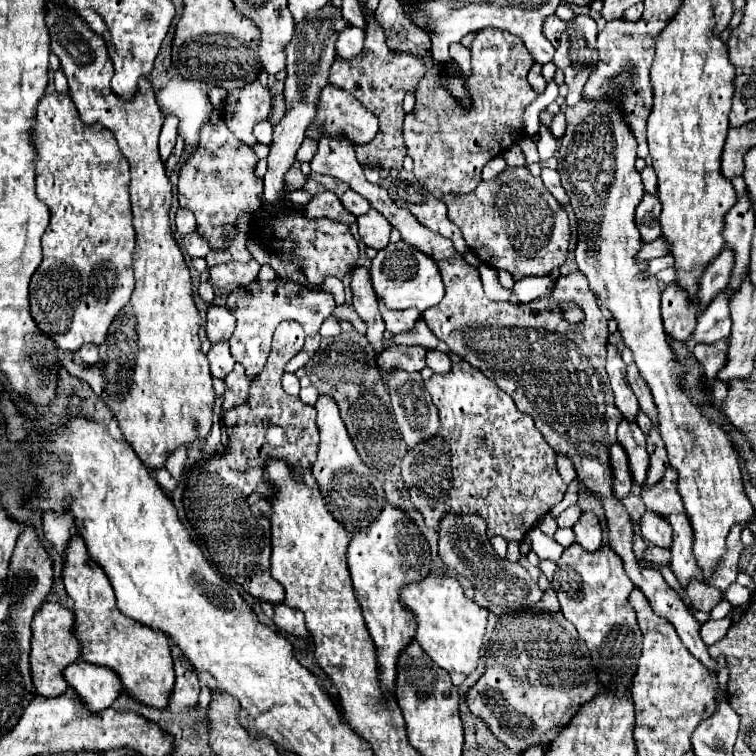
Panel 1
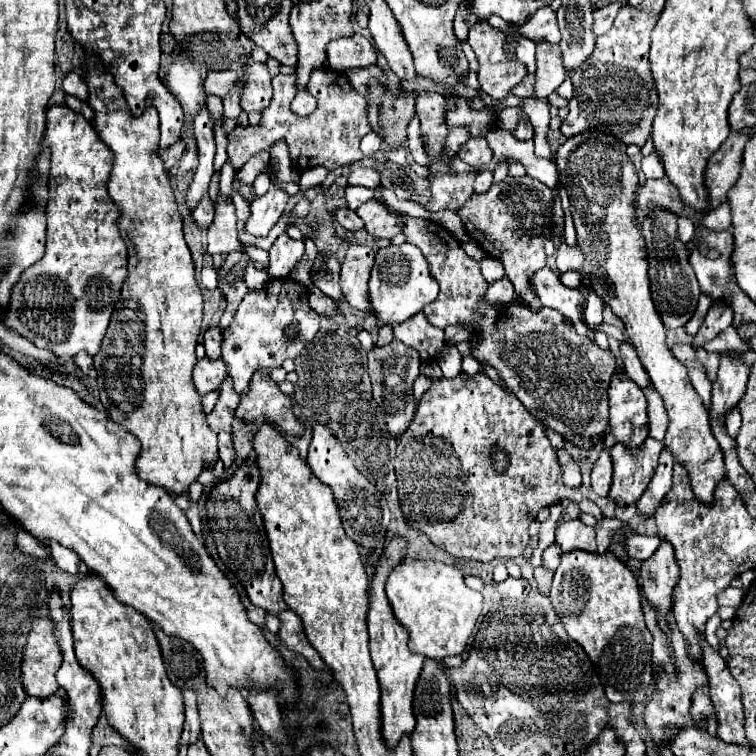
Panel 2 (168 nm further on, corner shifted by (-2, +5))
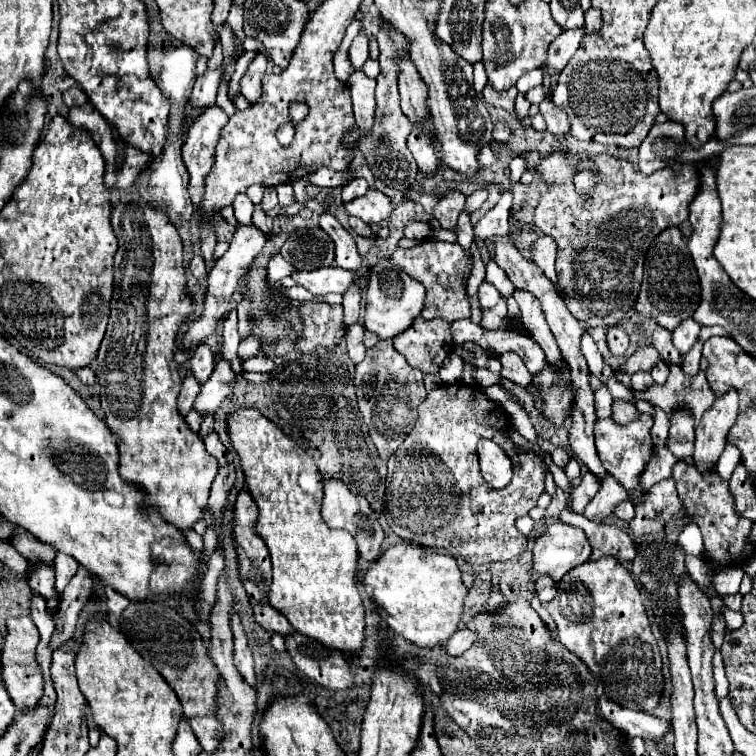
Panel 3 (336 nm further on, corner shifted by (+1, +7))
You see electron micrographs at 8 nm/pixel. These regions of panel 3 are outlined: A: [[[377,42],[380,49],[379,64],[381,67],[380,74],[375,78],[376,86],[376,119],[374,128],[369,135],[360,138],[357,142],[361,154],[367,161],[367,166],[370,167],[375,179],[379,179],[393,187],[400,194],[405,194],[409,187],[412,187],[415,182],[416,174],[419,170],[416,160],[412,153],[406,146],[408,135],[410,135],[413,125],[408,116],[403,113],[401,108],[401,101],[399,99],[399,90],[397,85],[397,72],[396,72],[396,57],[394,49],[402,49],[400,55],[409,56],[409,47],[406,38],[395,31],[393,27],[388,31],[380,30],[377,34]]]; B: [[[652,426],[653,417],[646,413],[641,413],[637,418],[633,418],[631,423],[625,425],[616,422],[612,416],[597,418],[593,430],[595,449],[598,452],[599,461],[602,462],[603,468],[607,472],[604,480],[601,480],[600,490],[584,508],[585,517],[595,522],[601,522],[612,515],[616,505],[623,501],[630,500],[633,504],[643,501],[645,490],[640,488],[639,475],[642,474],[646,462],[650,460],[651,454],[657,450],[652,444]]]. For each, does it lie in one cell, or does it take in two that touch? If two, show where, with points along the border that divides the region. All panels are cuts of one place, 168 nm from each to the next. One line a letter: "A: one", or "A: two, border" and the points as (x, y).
A: one
B: two, border (606, 472), (609, 472), (626, 489), (629, 499)

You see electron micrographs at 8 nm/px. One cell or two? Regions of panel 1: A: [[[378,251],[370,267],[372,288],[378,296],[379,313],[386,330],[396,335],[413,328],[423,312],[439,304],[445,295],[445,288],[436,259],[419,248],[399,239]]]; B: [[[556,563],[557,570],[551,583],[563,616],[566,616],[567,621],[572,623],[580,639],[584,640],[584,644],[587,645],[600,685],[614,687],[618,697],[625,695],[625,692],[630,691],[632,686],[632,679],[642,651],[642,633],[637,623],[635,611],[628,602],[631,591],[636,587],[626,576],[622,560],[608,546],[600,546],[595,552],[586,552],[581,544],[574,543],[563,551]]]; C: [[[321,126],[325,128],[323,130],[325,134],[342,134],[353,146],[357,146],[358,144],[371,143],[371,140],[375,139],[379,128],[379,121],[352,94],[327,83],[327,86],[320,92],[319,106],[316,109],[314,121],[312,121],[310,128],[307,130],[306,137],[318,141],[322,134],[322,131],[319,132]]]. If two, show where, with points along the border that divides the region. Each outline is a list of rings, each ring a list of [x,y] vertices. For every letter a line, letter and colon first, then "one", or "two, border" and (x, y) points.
A: two, border (378, 299), (380, 298), (383, 304), (392, 310), (415, 308), (420, 314)
B: one
C: one

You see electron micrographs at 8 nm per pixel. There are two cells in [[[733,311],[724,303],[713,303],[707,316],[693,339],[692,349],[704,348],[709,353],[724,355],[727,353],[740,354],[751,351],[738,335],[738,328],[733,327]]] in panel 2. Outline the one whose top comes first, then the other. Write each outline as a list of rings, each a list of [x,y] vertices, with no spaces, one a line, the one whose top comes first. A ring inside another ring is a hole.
[[[713,303],[709,308],[707,316],[693,339],[692,349],[704,348],[705,344],[717,338],[721,331],[731,326],[733,321],[733,311],[724,303]]]
[[[732,324],[721,331],[721,334],[717,335],[716,339],[706,343],[704,349],[709,353],[723,353],[724,355],[729,352],[734,355],[751,351],[747,341],[742,340],[738,335],[738,328],[733,327]]]

